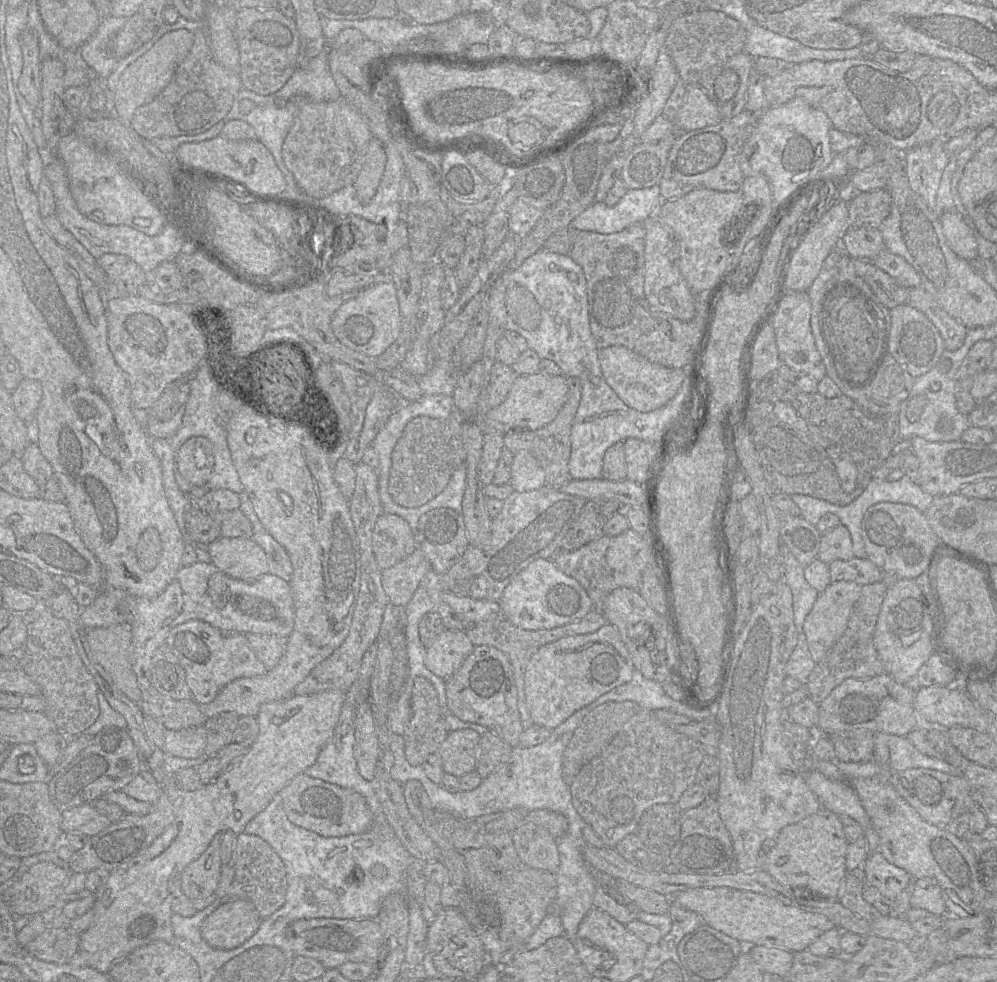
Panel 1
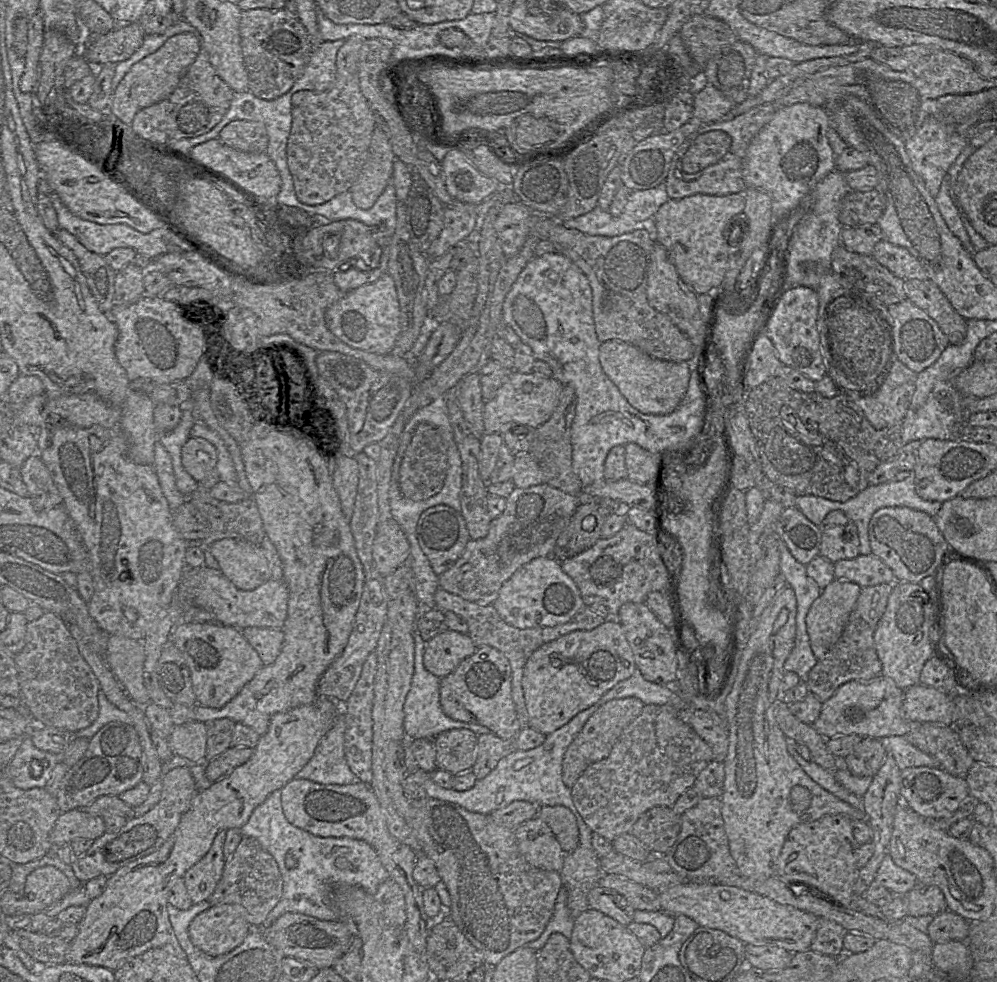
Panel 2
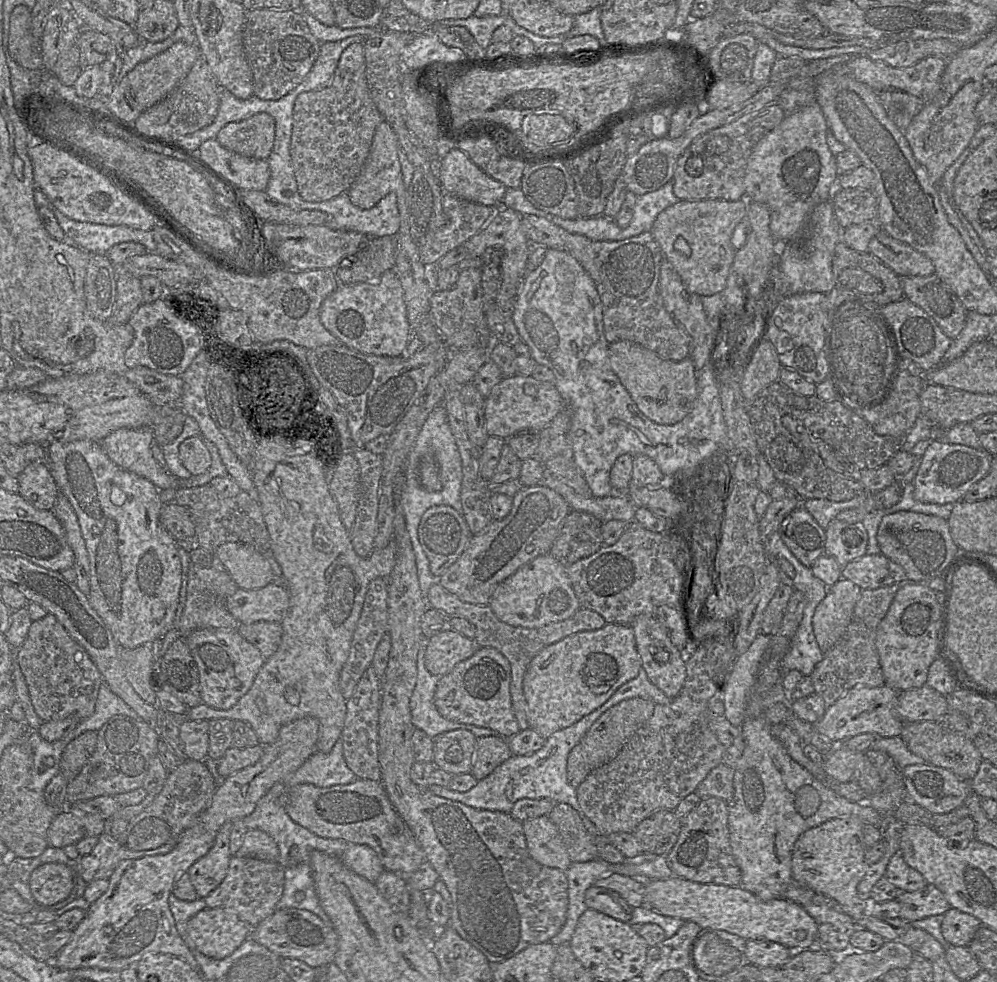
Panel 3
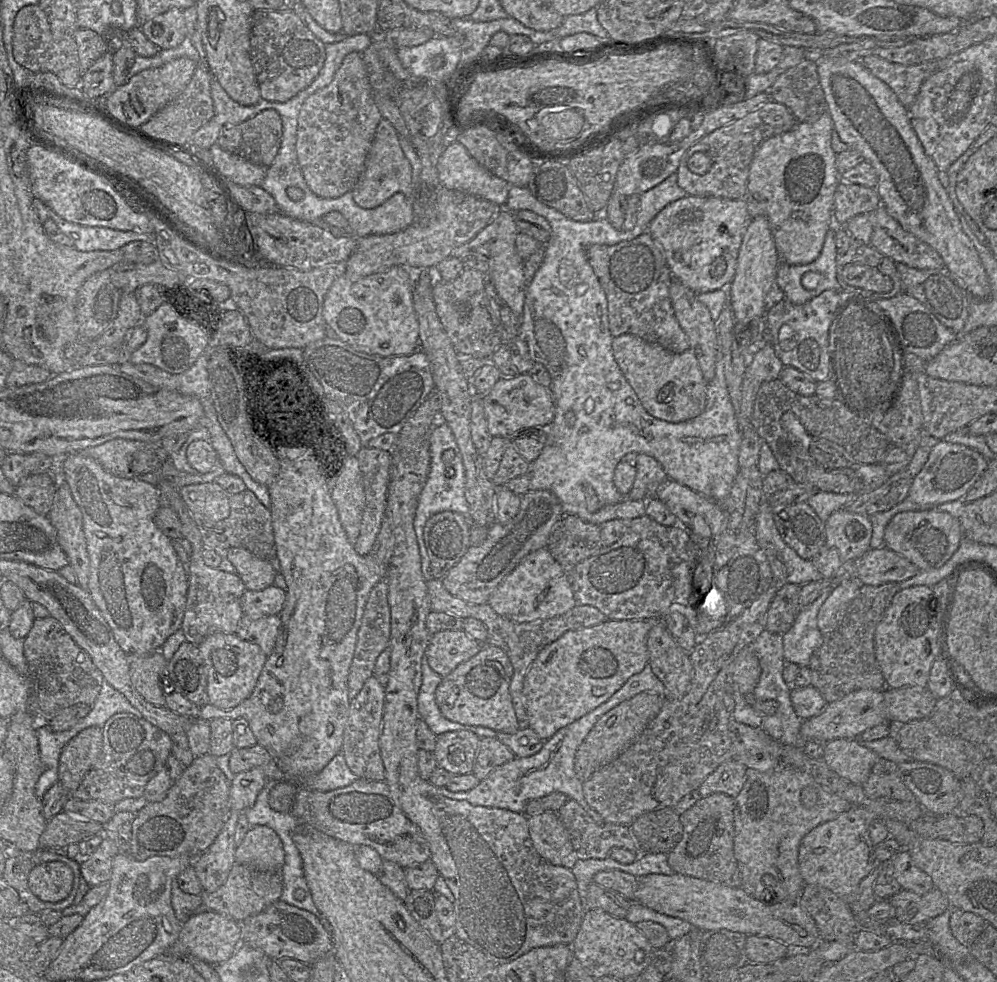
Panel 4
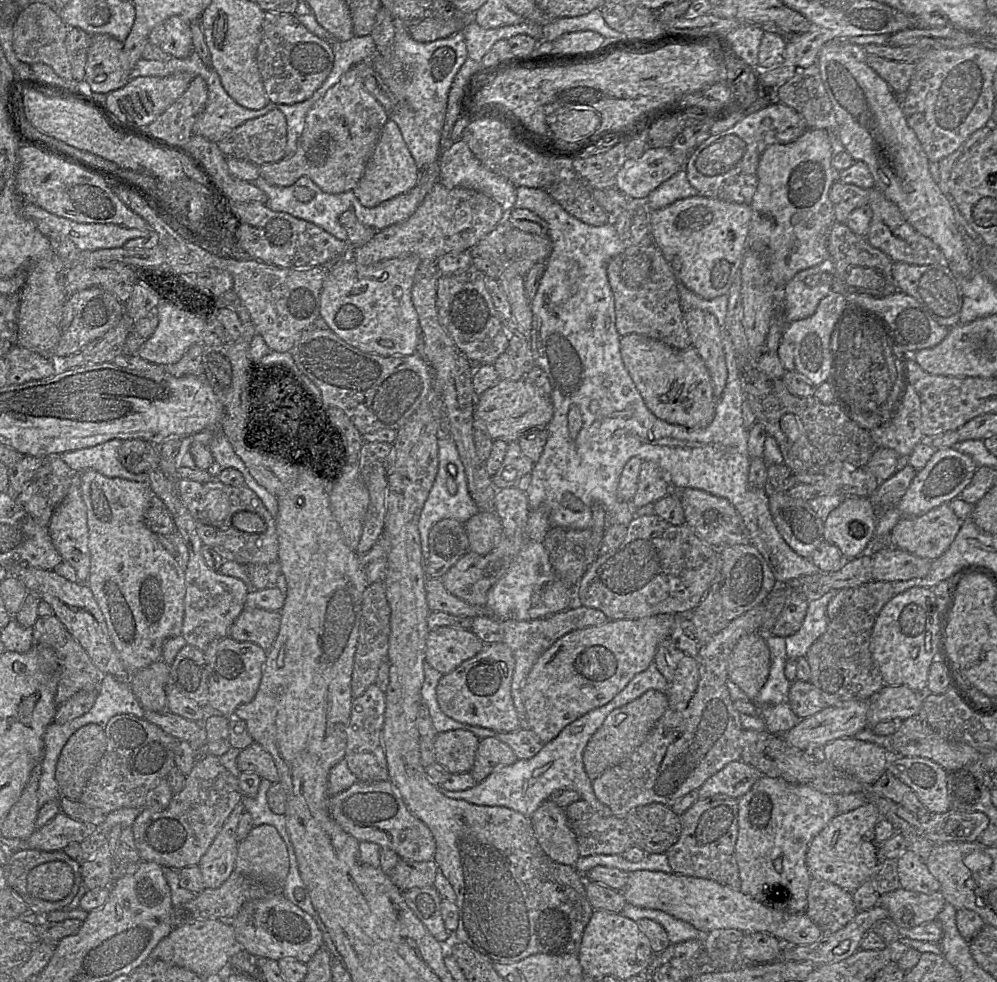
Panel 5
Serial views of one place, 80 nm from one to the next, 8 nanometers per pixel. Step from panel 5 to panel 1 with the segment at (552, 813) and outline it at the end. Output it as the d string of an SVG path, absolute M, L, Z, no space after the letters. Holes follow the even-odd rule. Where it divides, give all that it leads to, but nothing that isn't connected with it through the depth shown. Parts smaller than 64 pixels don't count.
M523 822L511 836L516 853L525 865L550 873L556 872L559 866L556 839L547 829Z

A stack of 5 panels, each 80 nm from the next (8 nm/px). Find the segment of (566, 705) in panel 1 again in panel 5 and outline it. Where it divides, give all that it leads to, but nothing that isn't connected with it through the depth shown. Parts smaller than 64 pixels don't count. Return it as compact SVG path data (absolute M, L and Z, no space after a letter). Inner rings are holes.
M659 614L639 619L607 620L596 626L573 630L556 640L535 661L522 686L522 699L529 729L546 744L579 717L612 700L628 682L652 662L658 644L668 638L675 616Z

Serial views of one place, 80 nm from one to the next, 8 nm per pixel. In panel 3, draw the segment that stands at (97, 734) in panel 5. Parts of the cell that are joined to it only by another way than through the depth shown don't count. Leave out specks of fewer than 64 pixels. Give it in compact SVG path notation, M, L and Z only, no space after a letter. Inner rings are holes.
M88 730L74 738L65 747L60 761L60 773L69 782L81 771L95 751L97 731Z

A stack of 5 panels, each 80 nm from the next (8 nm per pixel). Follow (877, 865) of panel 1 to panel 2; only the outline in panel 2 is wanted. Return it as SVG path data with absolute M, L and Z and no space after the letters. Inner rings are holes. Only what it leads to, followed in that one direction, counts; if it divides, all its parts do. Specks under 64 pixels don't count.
M888 854L882 860L874 881L889 889L895 896L906 895L918 883L914 874L897 866Z

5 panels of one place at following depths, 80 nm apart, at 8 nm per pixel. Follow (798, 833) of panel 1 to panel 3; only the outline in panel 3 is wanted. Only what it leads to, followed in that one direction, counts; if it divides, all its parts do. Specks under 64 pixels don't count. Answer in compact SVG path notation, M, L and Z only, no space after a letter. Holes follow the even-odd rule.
M854 815L830 819L802 833L792 853L793 882L829 897L856 923L869 913L869 902L857 891L859 882L870 867L865 859L867 846L863 840L864 825Z

